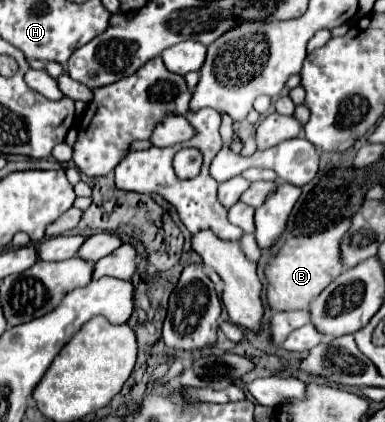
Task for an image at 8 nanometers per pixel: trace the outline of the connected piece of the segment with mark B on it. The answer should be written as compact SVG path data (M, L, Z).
M344 220L336 224L334 228L314 234L314 236L298 236L286 240L286 244L280 248L276 258L266 268L268 278L268 304L272 310L306 310L310 302L344 272L342 252L340 244L350 230L352 220Z

